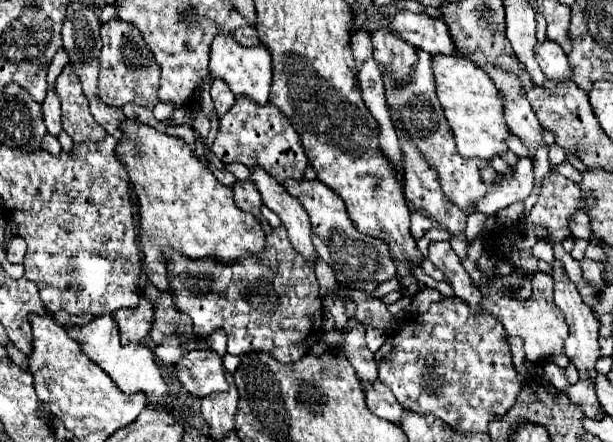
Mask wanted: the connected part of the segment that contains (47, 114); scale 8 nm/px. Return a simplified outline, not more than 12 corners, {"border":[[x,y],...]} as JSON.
{"border":[[48,89],[42,103],[48,133],[62,131],[60,97]]}

